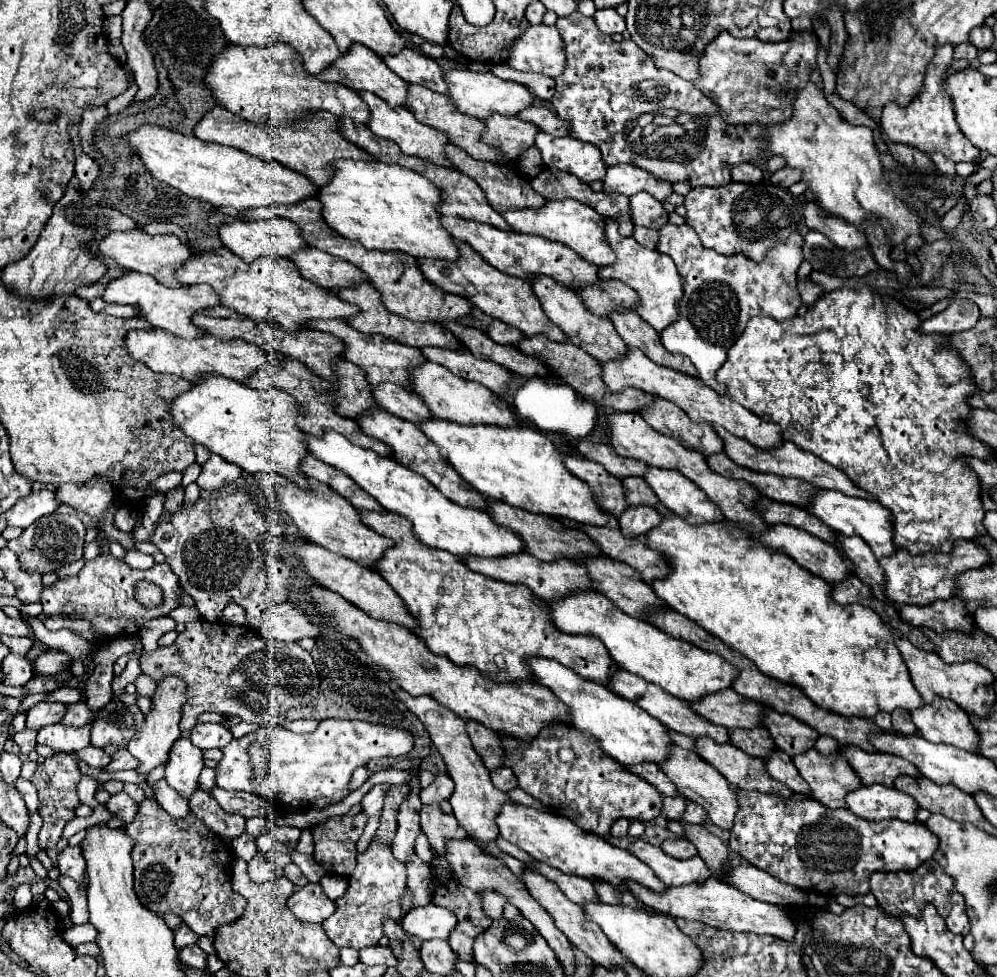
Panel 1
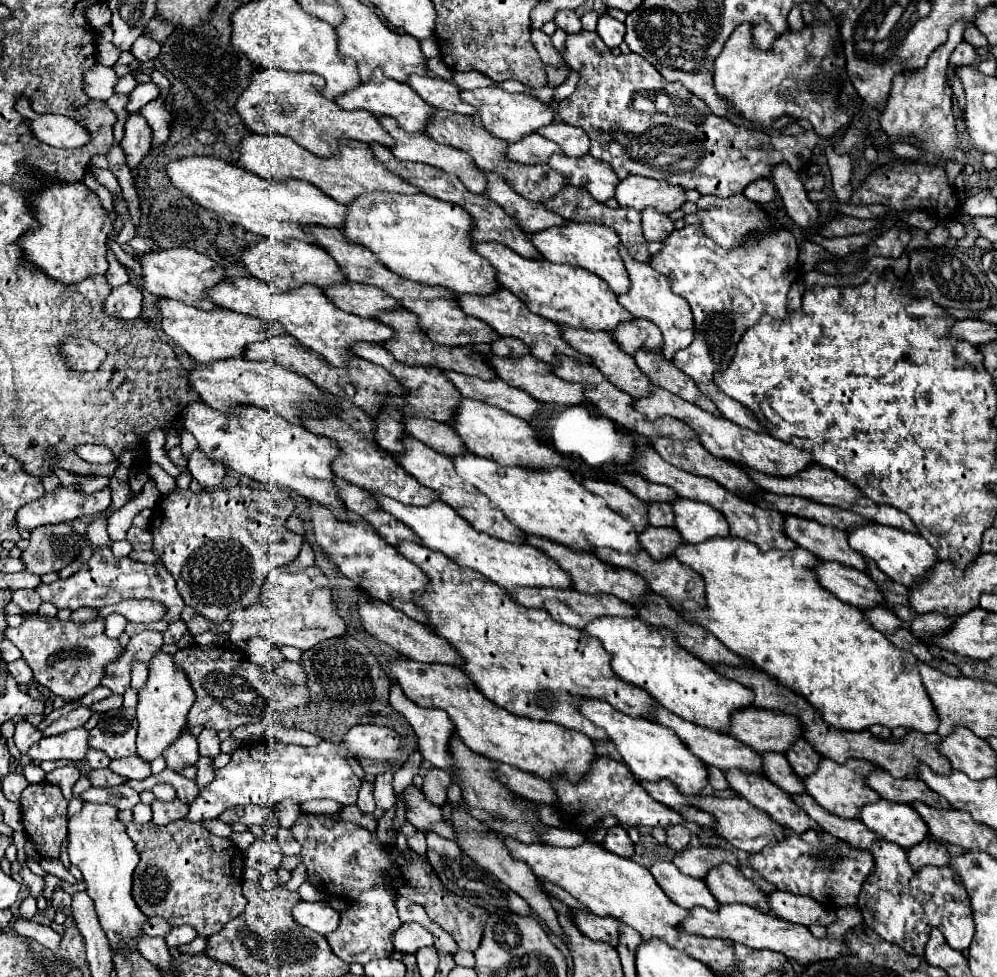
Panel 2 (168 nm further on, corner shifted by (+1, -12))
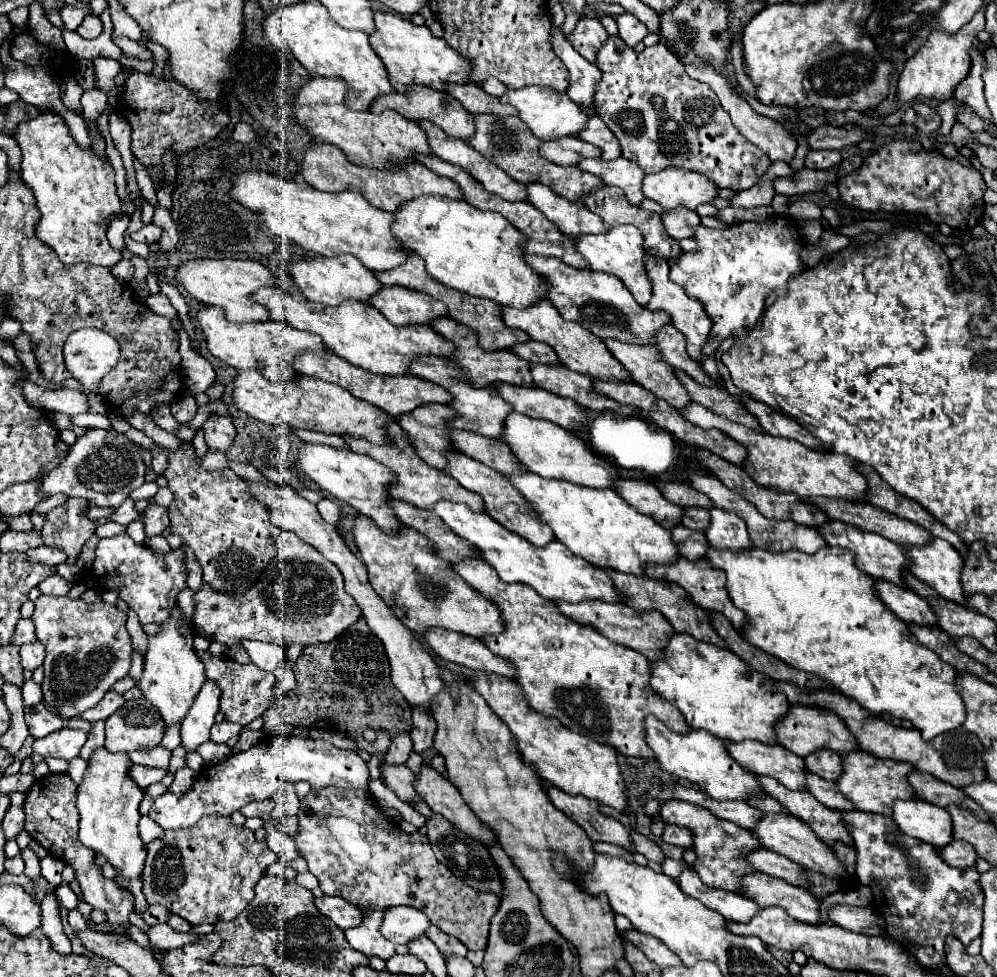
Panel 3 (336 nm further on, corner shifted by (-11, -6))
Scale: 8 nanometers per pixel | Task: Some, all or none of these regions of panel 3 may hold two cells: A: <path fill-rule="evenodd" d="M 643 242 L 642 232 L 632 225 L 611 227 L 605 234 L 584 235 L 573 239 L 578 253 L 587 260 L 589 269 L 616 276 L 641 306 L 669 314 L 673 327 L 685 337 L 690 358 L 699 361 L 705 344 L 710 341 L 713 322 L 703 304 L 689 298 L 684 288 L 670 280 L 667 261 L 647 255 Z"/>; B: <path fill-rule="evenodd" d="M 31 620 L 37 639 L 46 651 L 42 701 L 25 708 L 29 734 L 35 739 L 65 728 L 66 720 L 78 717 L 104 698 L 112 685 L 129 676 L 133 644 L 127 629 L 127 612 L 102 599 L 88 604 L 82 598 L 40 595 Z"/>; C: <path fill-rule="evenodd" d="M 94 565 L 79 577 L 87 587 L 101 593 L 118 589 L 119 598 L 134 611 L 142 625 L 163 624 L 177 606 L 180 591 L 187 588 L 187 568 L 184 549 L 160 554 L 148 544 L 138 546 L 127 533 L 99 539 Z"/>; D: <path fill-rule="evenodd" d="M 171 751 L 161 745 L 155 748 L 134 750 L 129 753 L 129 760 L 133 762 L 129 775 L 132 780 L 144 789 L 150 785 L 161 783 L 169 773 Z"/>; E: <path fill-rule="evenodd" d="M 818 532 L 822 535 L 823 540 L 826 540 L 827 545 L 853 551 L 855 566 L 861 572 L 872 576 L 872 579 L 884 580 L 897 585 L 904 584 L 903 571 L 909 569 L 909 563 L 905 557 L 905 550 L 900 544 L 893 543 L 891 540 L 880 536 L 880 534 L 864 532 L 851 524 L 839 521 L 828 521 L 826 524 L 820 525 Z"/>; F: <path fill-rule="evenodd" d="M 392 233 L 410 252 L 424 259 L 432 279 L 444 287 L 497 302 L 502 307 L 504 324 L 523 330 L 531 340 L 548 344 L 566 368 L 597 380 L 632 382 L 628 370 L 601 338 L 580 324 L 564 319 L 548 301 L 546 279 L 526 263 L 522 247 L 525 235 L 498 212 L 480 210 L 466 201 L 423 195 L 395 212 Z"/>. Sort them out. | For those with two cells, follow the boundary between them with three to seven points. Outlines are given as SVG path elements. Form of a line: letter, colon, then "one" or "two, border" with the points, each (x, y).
A: two, border (646, 254), (643, 263), (647, 276), (652, 282), (651, 295), (646, 304), (647, 306)
B: two, border (42, 700), (44, 704), (54, 710), (65, 721)
C: one
D: two, border (133, 765), (141, 764), (150, 767), (164, 767), (166, 769)
E: one
F: two, border (546, 299), (541, 299), (537, 303), (522, 308), (506, 305), (502, 307)

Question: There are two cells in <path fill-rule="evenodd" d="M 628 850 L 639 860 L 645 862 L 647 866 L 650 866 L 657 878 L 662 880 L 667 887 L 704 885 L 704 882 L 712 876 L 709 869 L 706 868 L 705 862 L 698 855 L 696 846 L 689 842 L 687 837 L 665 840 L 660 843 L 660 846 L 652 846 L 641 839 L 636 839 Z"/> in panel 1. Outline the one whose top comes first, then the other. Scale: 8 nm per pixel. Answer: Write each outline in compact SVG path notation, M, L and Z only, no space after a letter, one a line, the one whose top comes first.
M676 837L675 839L662 841L660 847L666 853L669 853L669 856L679 860L688 860L688 858L698 855L696 846L689 842L687 837Z
M636 839L628 850L650 866L657 878L667 887L704 885L712 876L699 855L688 860L679 860L669 856L660 846L652 846L641 839Z

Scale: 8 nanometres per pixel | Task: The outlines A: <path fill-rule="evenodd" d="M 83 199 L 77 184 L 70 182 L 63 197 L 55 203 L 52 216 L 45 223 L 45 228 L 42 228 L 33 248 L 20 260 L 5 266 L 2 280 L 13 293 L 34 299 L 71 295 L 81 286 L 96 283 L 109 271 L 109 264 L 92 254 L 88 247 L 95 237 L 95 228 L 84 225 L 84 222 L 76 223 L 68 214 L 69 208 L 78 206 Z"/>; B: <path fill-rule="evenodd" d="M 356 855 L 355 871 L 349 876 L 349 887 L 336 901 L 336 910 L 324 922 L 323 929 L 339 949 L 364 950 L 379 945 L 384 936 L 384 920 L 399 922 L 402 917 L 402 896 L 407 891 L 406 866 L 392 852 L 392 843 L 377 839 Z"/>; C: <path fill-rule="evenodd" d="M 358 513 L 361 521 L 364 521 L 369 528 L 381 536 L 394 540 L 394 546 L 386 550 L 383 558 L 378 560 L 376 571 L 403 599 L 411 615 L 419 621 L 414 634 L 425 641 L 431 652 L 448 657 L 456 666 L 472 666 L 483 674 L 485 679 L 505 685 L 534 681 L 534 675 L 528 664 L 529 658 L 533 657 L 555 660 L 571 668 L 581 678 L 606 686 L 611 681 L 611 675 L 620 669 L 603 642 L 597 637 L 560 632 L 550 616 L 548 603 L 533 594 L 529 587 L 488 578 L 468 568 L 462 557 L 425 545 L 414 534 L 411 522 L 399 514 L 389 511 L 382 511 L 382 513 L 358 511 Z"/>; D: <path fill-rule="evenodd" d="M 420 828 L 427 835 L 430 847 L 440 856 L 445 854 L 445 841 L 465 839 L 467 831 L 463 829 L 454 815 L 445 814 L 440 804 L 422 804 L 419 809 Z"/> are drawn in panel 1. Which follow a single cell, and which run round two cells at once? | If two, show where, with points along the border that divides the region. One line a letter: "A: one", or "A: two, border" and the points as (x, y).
A: one
B: one
C: one
D: one

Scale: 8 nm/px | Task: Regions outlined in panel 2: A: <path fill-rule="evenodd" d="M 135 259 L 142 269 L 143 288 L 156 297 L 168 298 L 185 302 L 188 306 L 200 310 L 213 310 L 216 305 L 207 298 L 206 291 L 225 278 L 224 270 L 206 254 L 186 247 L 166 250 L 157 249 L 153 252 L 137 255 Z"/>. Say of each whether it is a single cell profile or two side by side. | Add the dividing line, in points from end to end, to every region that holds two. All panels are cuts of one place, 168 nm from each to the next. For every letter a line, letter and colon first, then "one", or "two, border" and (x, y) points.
A: one

